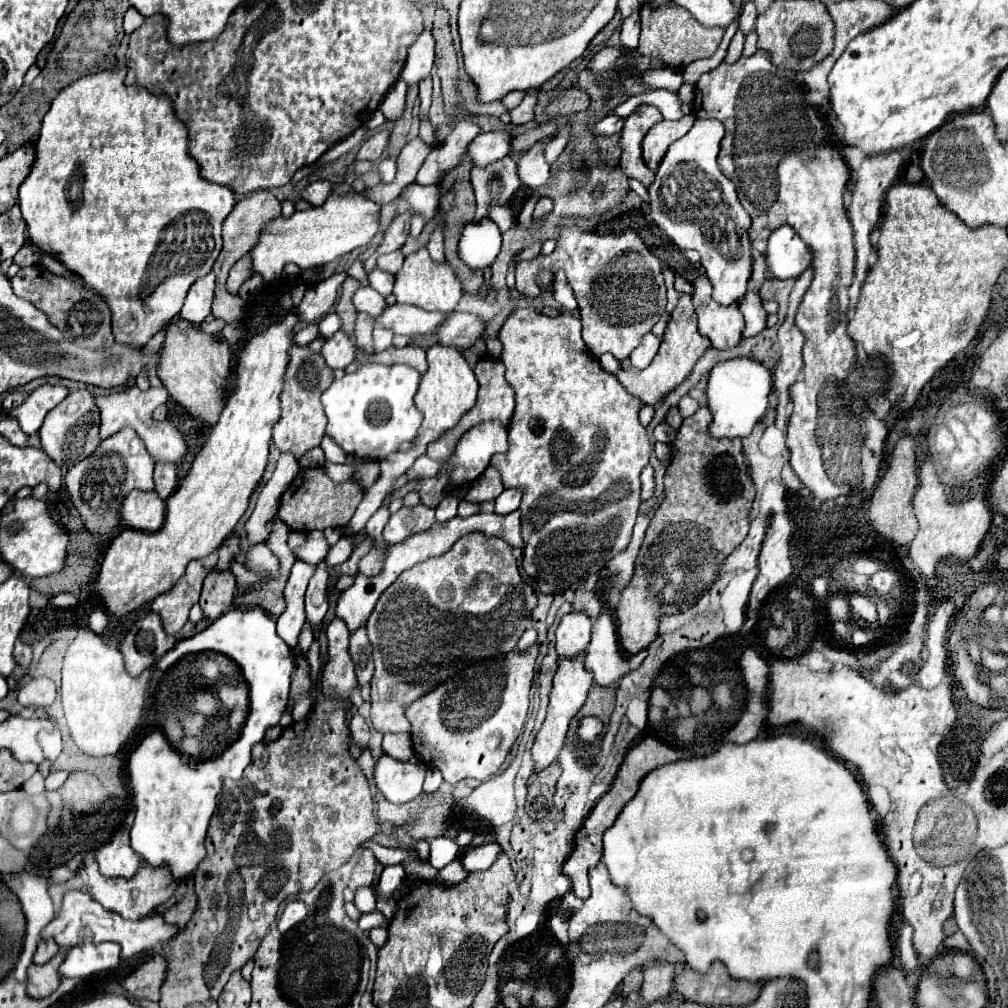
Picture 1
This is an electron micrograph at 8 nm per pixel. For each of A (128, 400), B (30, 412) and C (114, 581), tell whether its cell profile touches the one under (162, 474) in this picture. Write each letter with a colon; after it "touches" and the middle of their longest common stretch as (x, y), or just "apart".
A: touches (166, 463)
B: apart
C: touches (173, 491)

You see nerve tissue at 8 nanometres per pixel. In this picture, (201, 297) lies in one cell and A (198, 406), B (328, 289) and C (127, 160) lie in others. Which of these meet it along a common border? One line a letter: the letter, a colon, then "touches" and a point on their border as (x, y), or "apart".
A: touches (189, 321)
B: apart
C: touches (189, 287)

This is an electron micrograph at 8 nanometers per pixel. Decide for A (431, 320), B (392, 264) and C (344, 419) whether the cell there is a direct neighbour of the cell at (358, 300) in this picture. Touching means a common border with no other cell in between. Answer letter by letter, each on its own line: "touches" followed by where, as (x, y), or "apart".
A: touches (380, 313)
B: apart
C: apart

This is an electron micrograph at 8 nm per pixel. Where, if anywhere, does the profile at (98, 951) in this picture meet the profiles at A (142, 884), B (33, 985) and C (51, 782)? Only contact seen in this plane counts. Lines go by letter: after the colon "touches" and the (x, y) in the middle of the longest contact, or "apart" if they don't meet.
A: apart
B: touches (60, 964)
C: apart

